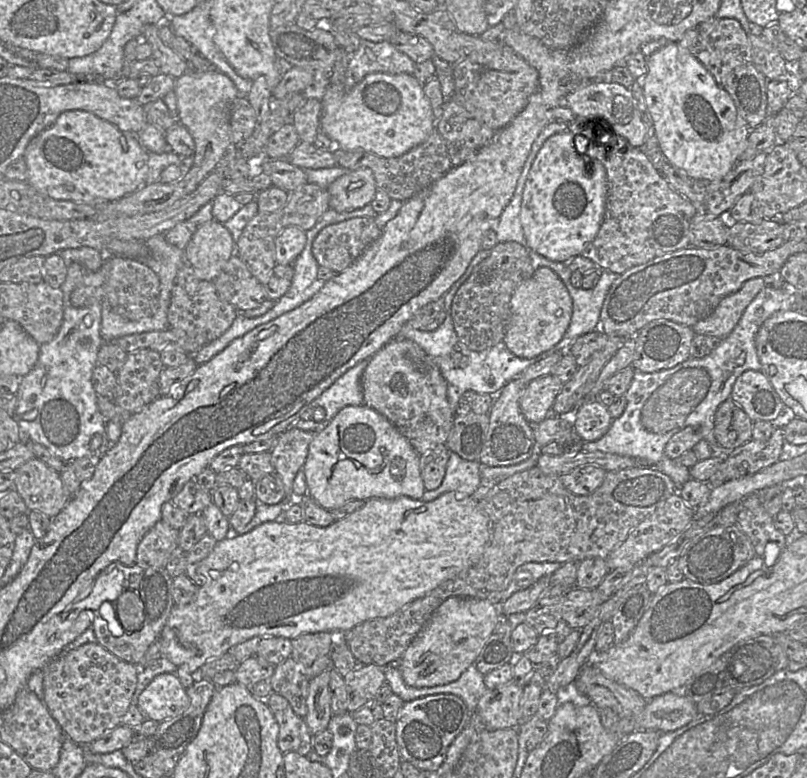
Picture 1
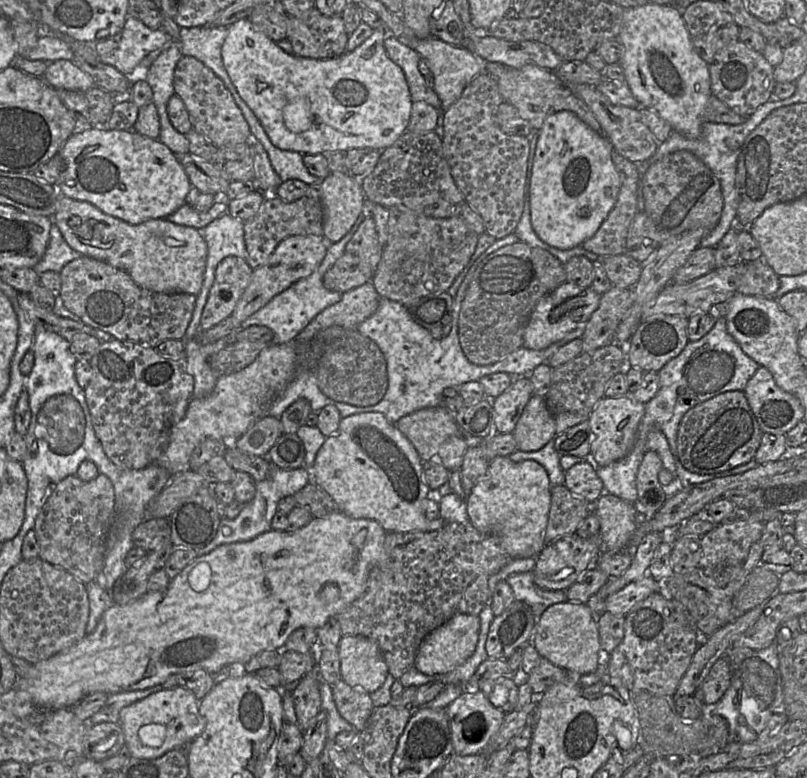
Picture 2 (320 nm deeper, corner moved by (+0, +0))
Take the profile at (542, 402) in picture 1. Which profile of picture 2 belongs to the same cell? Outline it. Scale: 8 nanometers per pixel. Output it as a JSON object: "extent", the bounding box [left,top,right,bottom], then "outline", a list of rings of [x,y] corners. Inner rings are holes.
{"extent":[493,377,533,433],"outline":[[[517,377],[512,385],[493,403],[497,433],[513,433],[529,400],[533,396],[529,377]]]}

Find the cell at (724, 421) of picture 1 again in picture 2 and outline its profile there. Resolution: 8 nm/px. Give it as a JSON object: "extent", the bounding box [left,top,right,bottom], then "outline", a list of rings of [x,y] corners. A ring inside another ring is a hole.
{"extent":[677,392,763,475],"outline":[[[724,392],[683,415],[677,435],[678,458],[692,473],[706,475],[728,471],[753,460],[763,434],[744,392]]]}

